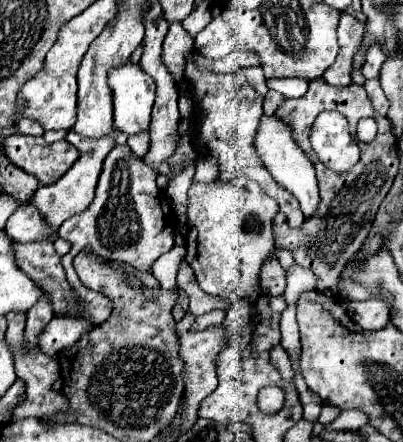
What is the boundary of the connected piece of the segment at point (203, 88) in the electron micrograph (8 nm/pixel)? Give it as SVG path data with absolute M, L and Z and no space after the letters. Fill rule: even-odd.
M193 54L185 58L185 76L191 82L191 98L197 106L195 116L195 144L205 156L213 156L219 166L219 180L229 182L237 176L245 176L249 180L259 182L259 186L277 200L279 210L287 216L289 228L301 228L305 222L301 208L293 196L285 188L281 188L269 170L263 166L261 158L255 150L255 132L259 128L259 120L263 116L263 98L255 92L255 88L239 74L217 74L213 70L201 70L195 62Z

